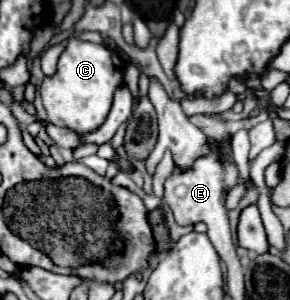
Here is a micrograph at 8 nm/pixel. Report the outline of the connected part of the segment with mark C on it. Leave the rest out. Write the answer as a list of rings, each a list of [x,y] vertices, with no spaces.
[[[69,38],[59,56],[57,72],[51,78],[45,78],[39,88],[43,106],[47,110],[47,122],[75,132],[91,132],[99,128],[109,114],[113,92],[123,82],[123,70],[125,66],[121,58],[107,46]]]

